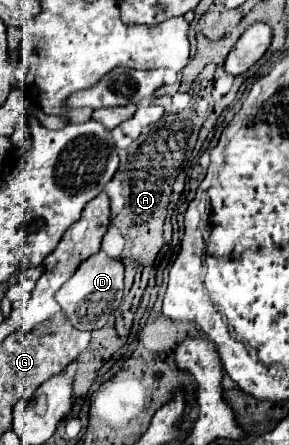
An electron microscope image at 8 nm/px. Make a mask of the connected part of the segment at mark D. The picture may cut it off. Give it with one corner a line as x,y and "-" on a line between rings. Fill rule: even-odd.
99,251
93,257
85,259
77,267
73,277
55,293
55,299
61,305
63,313
67,315
69,323
81,331
101,329
119,307
121,297
123,297
123,263
117,257
109,257
105,251

